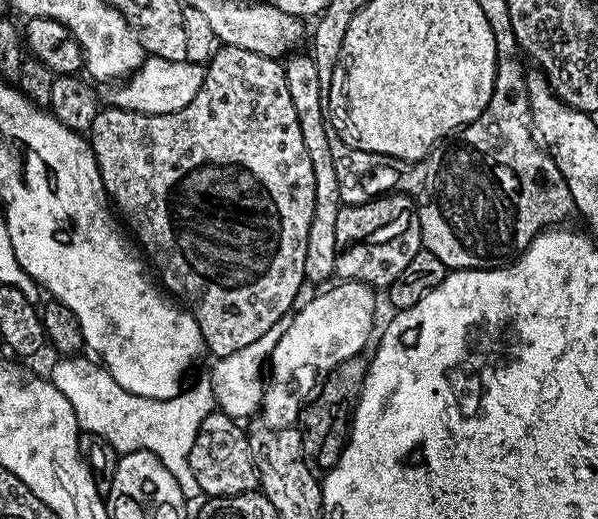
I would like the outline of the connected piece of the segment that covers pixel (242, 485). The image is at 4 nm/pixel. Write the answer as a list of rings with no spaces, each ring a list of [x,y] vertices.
[[[213,410],[208,414],[206,418],[200,424],[199,432],[196,434],[195,442],[192,443],[192,450],[190,454],[190,466],[192,473],[196,476],[196,482],[198,483],[197,491],[199,493],[207,492],[205,495],[207,497],[213,498],[216,496],[239,496],[242,492],[253,492],[258,488],[258,472],[254,468],[254,459],[250,457],[250,442],[248,439],[247,429],[242,429],[243,426],[237,419],[230,416],[226,416],[225,413],[219,410]]]

